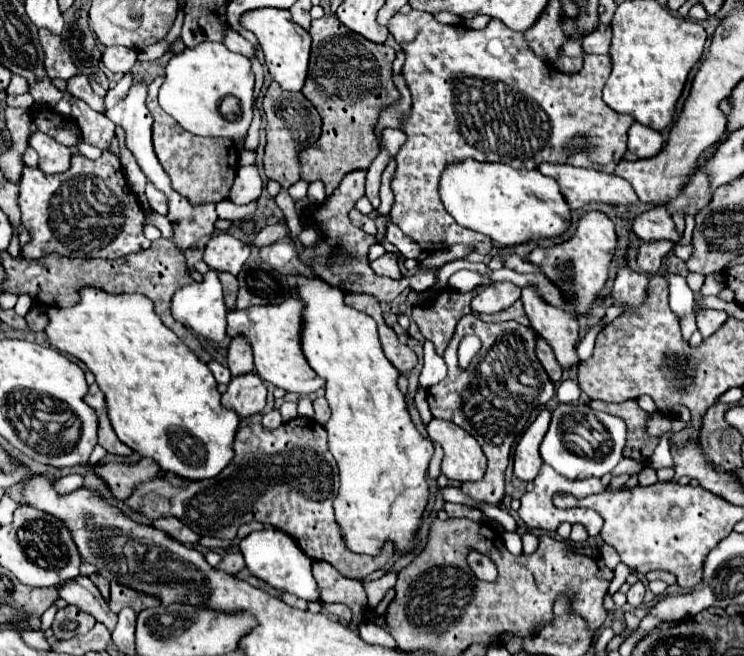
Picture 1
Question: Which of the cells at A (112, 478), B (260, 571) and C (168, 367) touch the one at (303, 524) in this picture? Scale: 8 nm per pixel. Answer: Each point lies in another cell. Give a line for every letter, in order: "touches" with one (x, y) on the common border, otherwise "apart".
A: touches (141, 481)
B: touches (295, 540)
C: touches (222, 470)

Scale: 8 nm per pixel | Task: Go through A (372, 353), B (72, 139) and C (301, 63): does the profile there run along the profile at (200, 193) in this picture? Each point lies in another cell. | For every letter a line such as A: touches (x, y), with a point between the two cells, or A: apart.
A: apart
B: apart
C: apart

